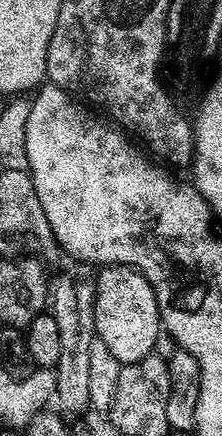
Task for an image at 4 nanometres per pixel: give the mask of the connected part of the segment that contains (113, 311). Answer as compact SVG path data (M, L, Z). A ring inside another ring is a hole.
M105 266L98 272L101 273L98 274L97 280L95 279L95 287L93 289L93 322L97 327L96 339L104 342L107 350L111 350L111 354L115 354L115 358L121 365L139 362L154 351L156 338L163 330L153 288L147 282L147 278L143 278L133 268Z

